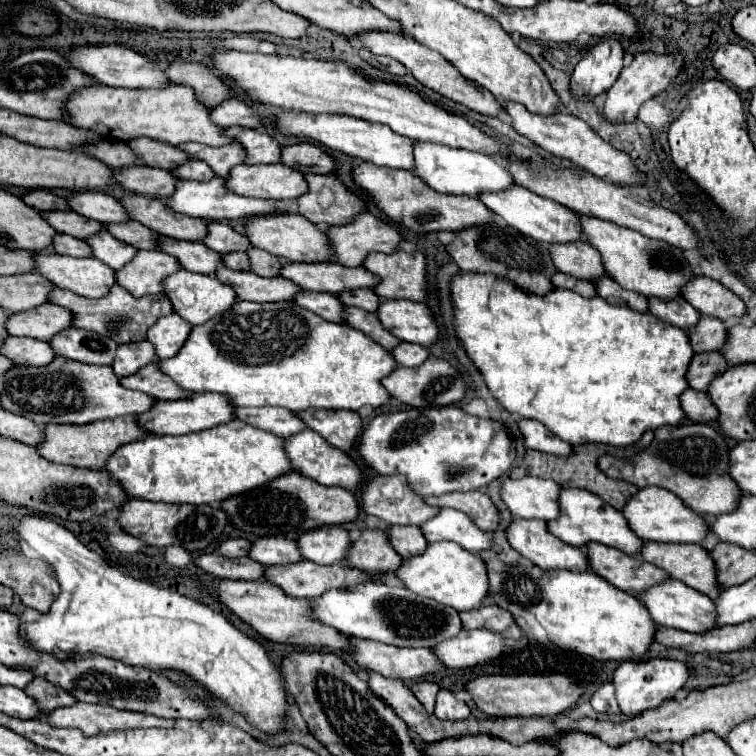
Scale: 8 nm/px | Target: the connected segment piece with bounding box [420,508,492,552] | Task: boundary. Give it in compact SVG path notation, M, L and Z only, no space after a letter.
M442 508L434 518L426 520L420 530L428 542L450 540L470 552L486 550L492 542L490 532L482 532L466 514L450 508Z

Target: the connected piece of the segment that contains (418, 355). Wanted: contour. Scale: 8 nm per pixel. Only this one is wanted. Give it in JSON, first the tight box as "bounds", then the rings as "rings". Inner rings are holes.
{"bounds":[390,342,428,366],"rings":[[[400,342],[394,350],[390,350],[390,354],[394,356],[398,366],[418,366],[428,358],[428,350],[418,346],[418,344],[410,344],[410,342]]]}

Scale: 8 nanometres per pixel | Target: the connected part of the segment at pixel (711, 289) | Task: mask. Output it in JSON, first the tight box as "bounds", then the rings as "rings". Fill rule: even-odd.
{"bounds":[682,276,746,320],"rings":[[[694,276],[694,282],[690,282],[686,290],[682,290],[682,298],[692,304],[702,316],[720,320],[740,318],[746,312],[744,302],[734,292],[706,276]]]}

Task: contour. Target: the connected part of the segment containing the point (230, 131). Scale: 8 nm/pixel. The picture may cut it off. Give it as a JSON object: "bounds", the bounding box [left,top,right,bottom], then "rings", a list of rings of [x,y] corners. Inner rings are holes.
{"bounds":[222,126,280,164],"rings":[[[230,126],[230,128],[224,128],[222,134],[232,138],[246,150],[244,164],[276,164],[280,158],[278,142],[264,132],[258,132],[252,128]]]}

